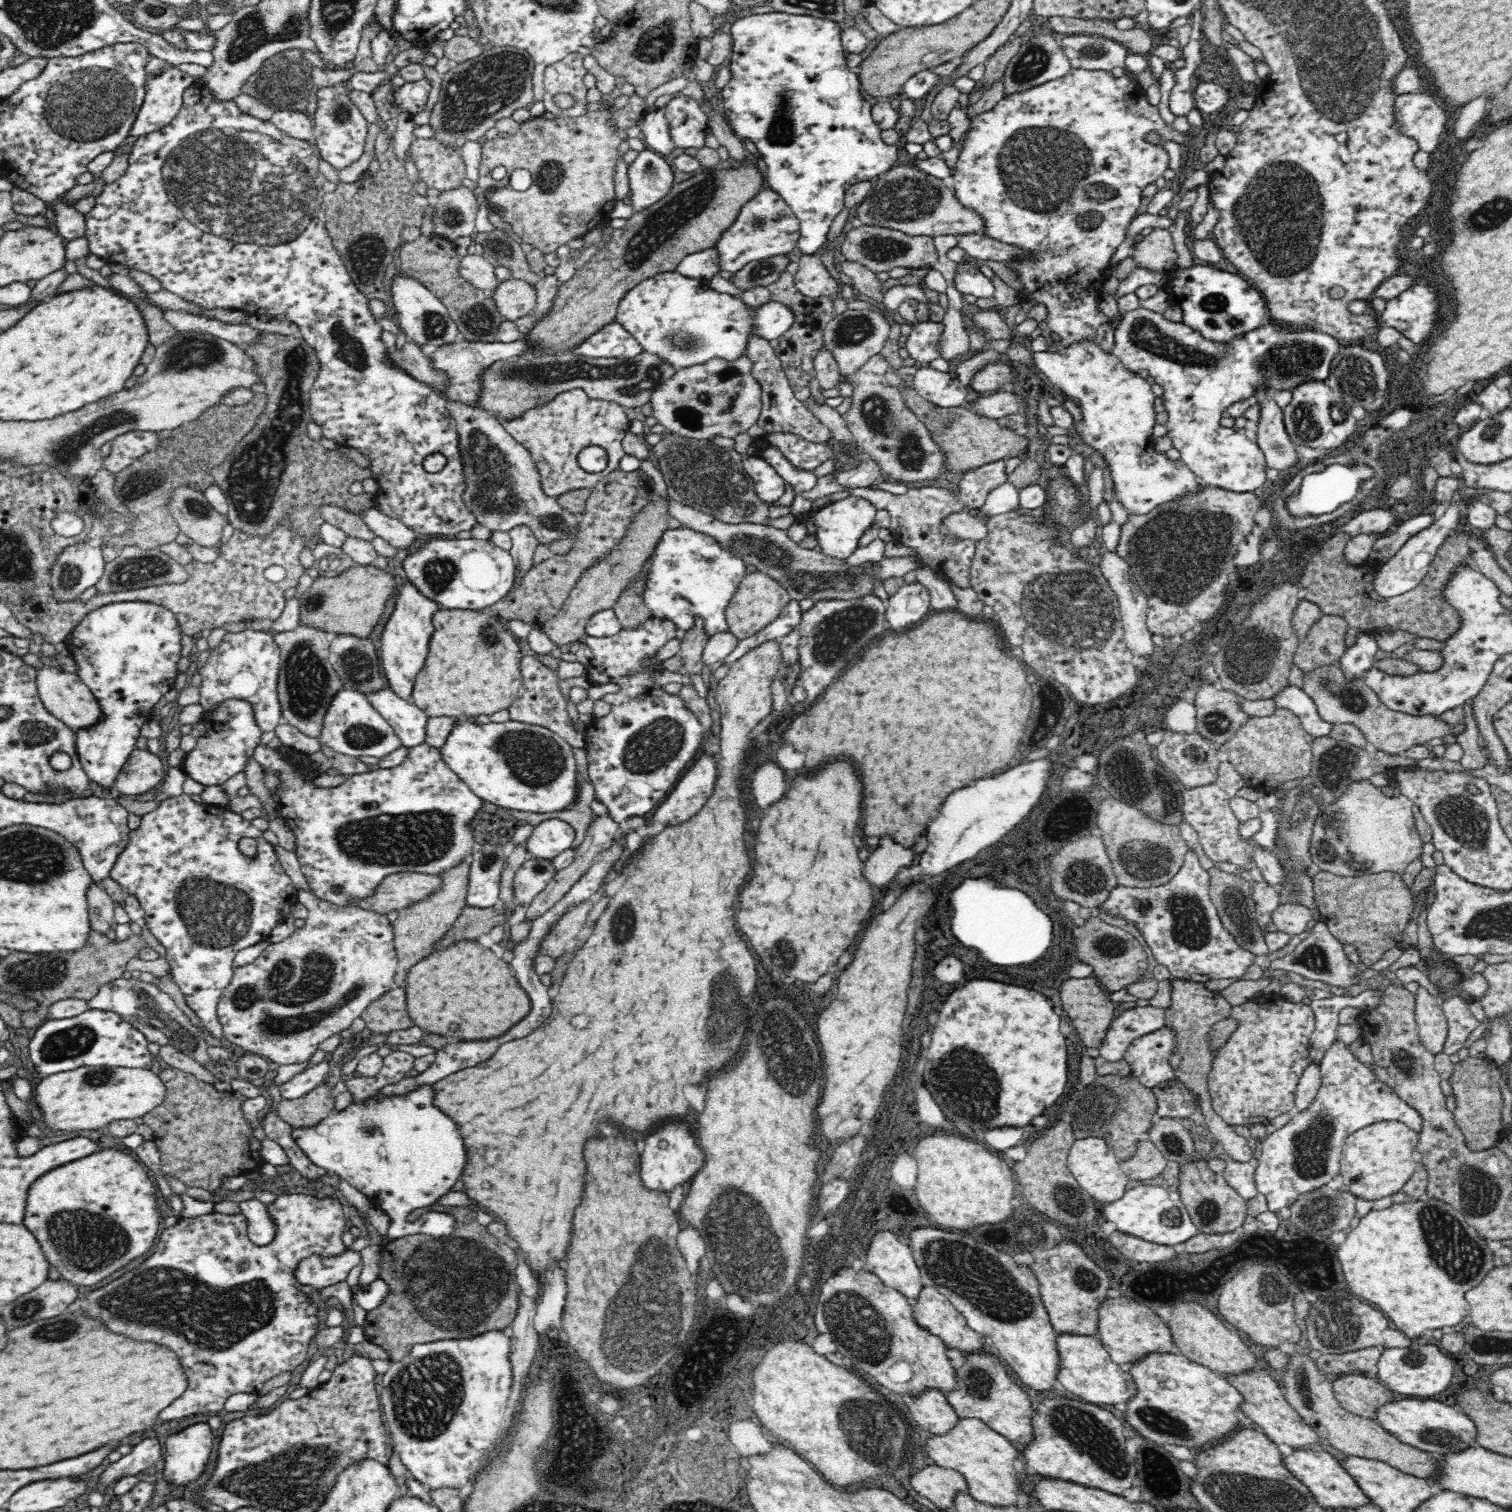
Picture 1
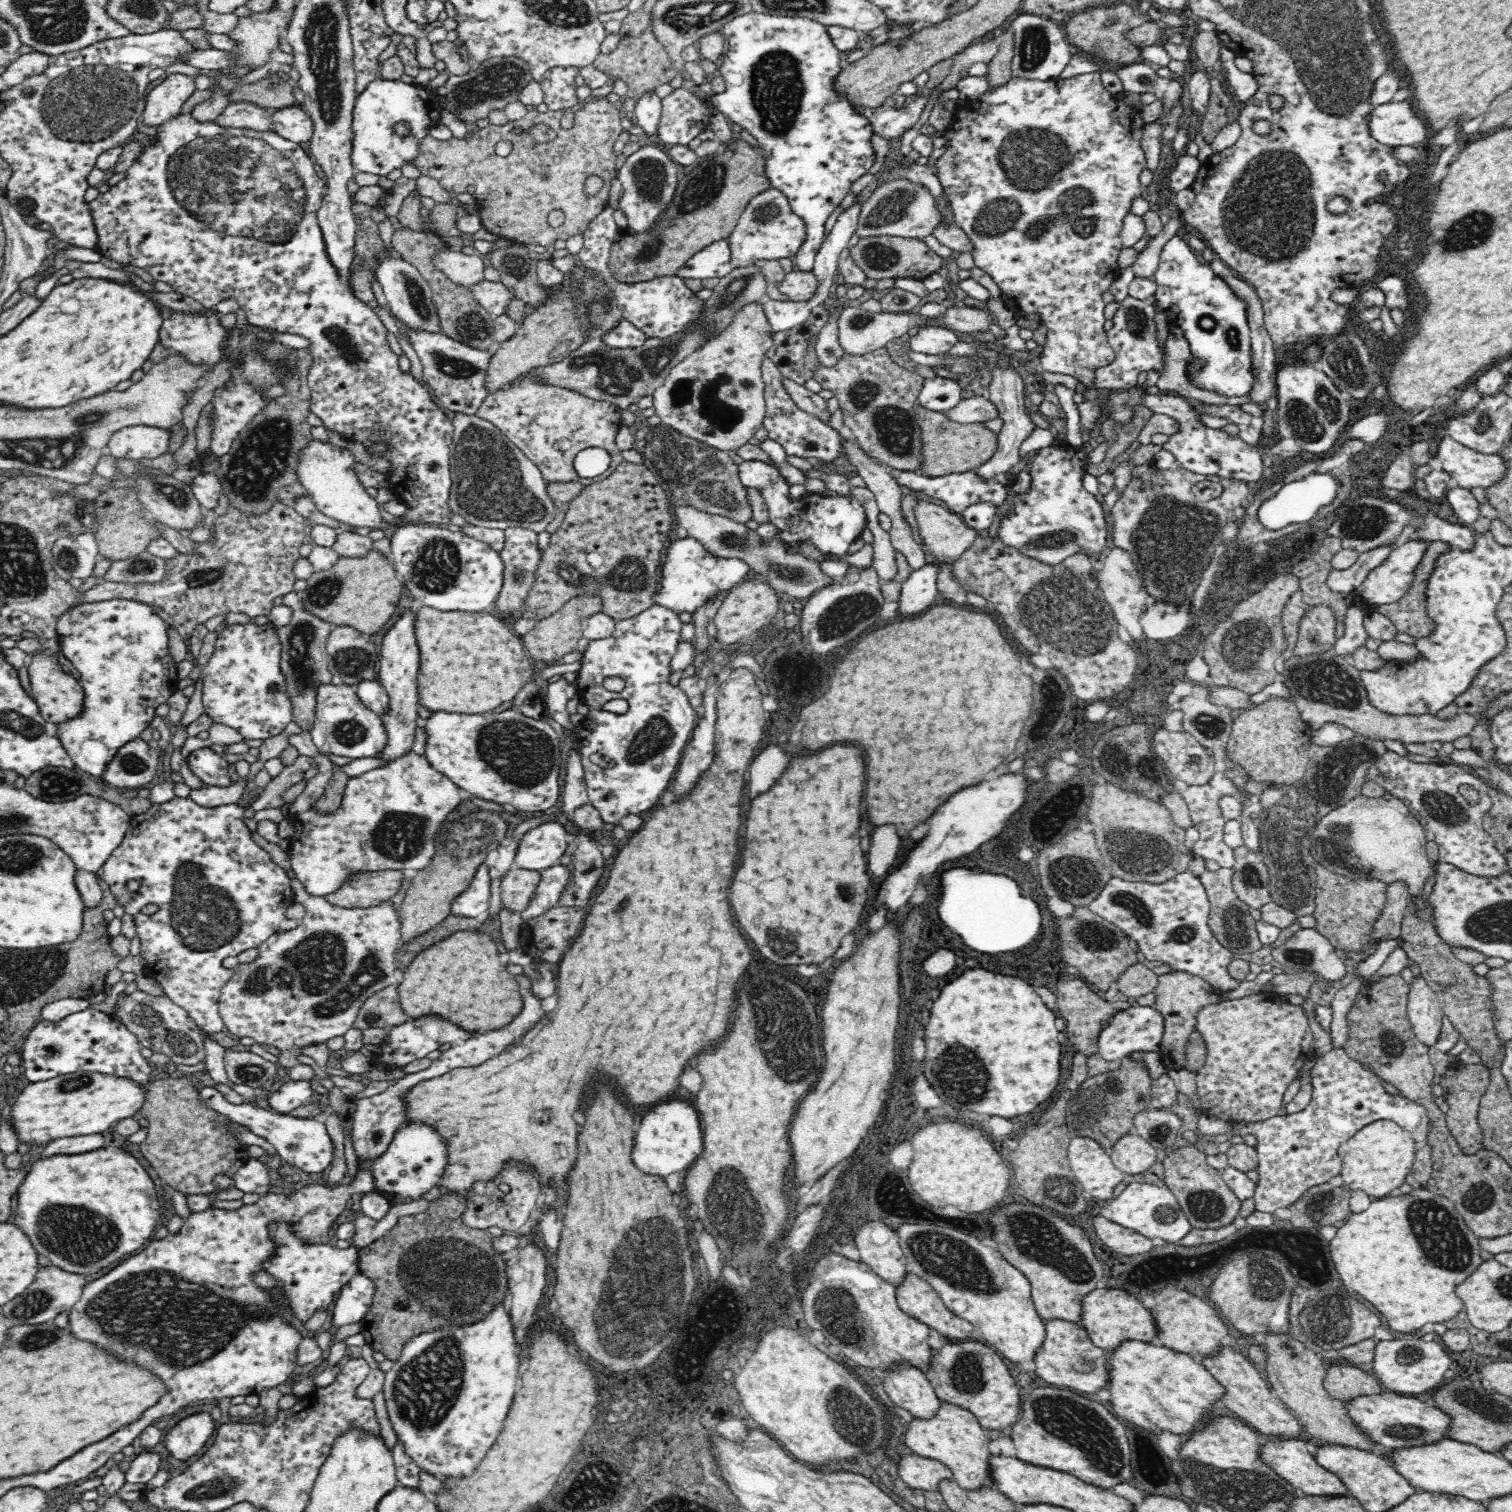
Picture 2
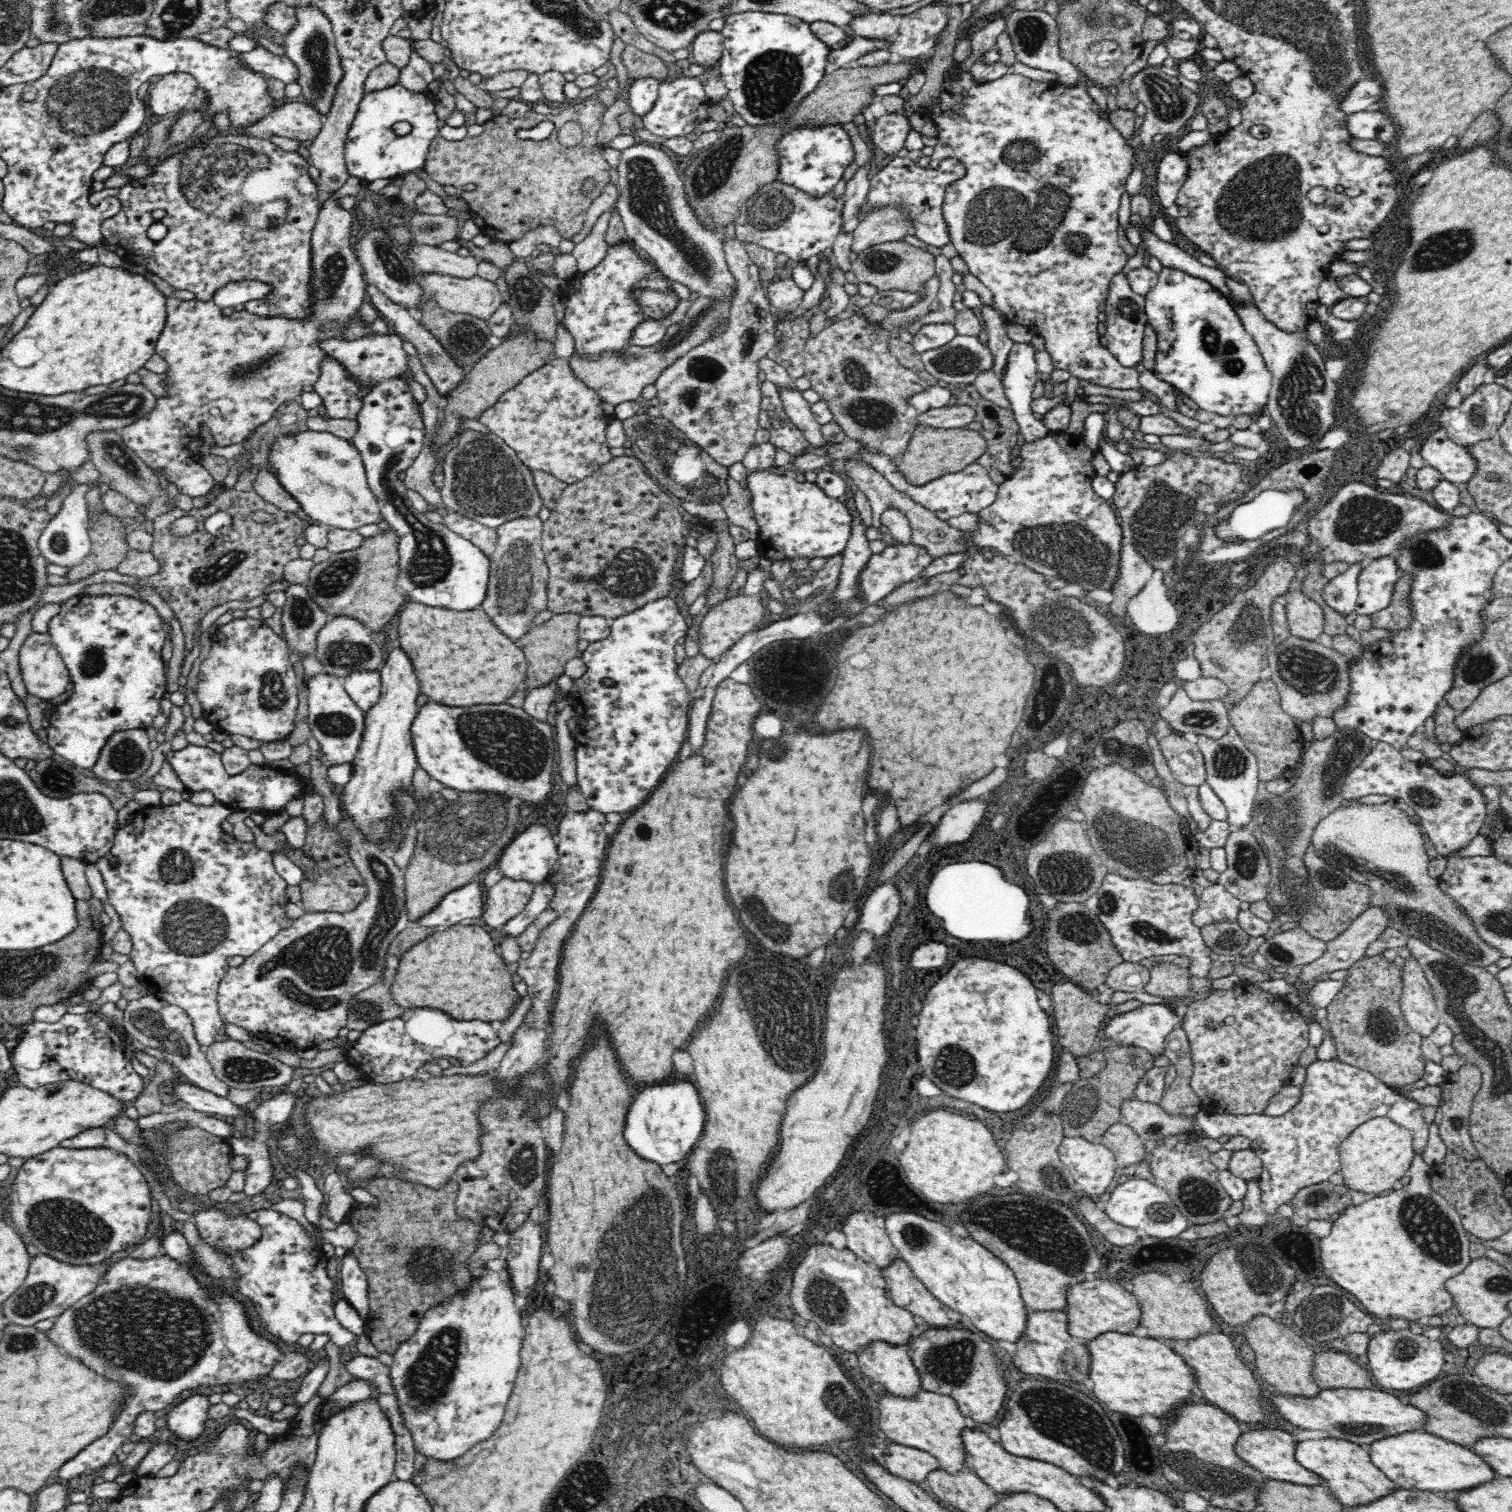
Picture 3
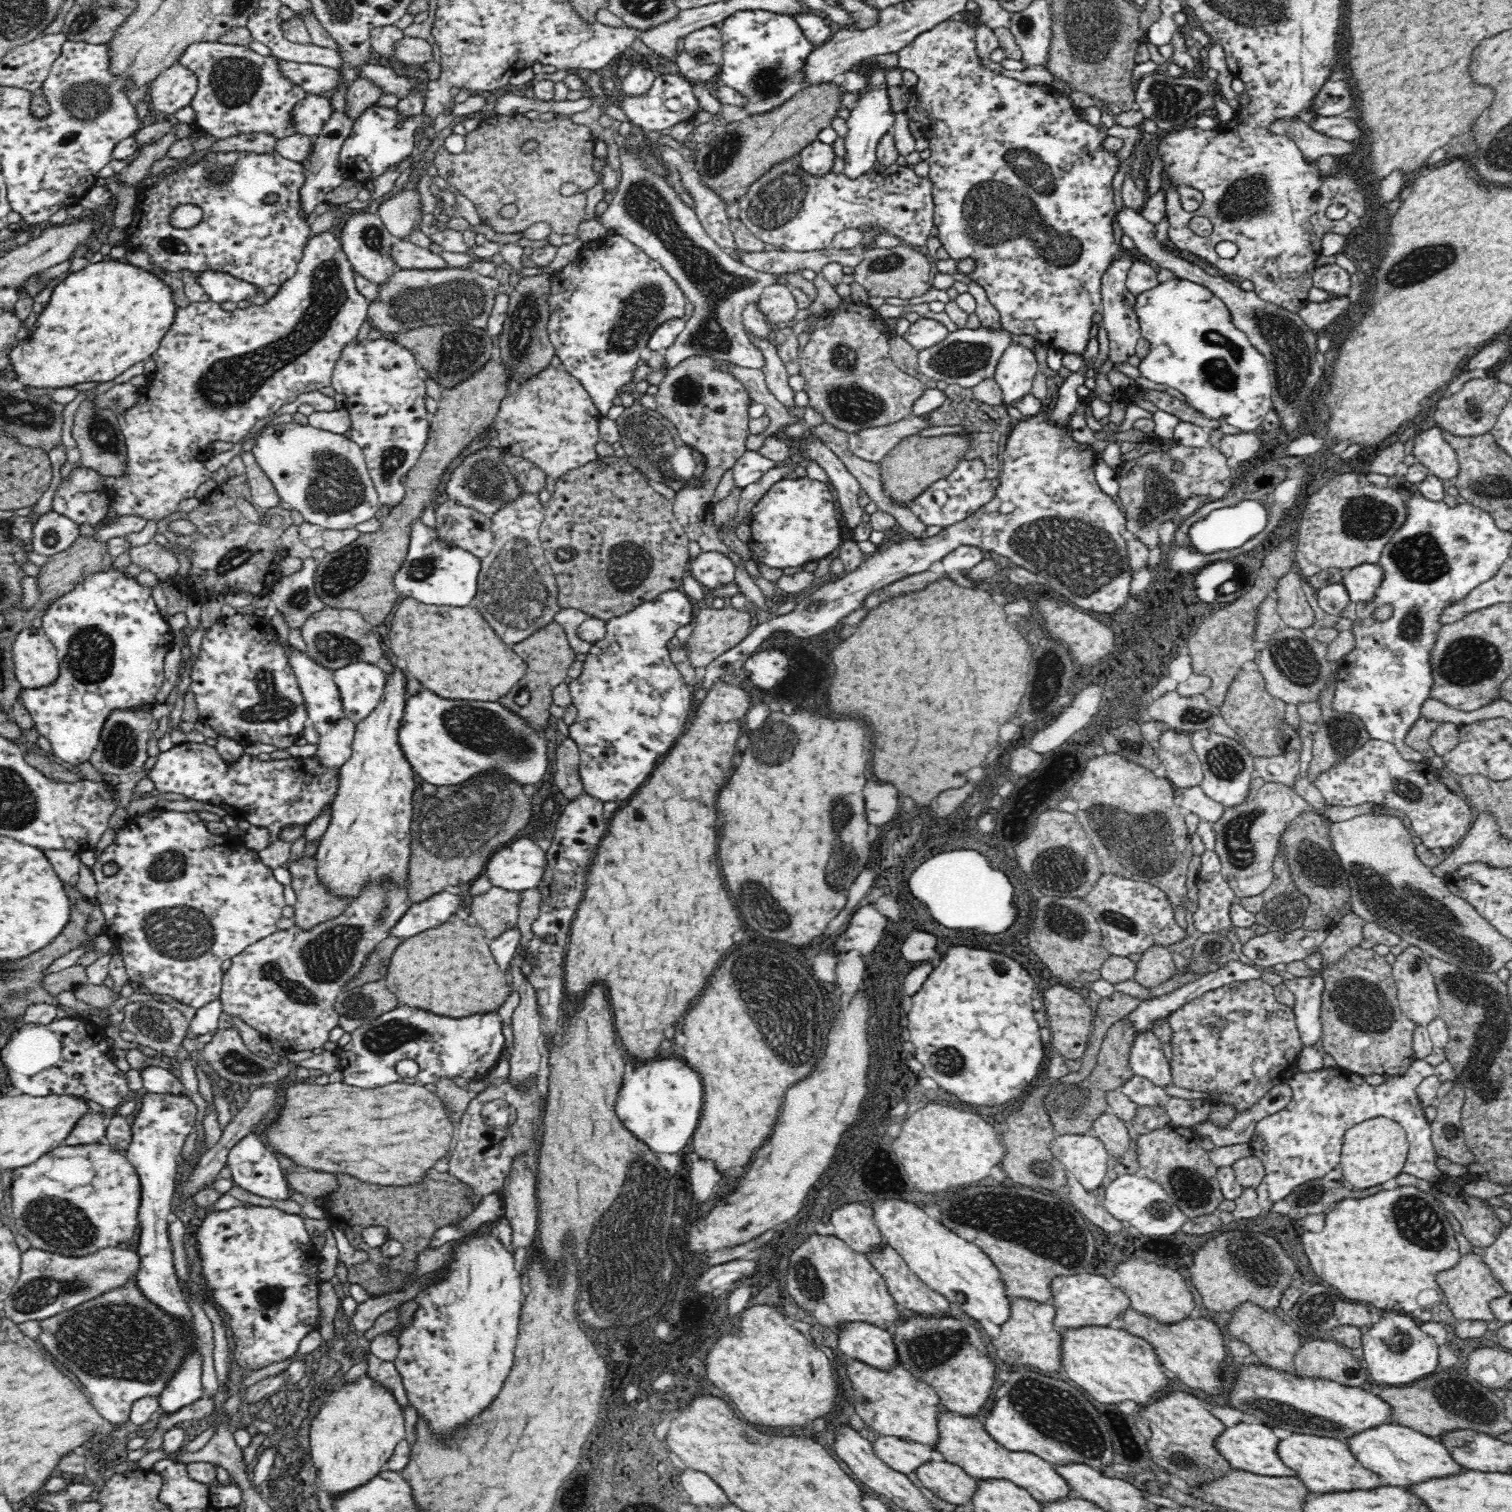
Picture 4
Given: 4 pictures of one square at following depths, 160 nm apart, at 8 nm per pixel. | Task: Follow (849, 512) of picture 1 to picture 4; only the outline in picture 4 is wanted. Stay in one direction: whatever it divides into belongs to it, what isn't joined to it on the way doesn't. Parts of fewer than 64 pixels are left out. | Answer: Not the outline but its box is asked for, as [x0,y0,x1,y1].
[749,478,844,568]

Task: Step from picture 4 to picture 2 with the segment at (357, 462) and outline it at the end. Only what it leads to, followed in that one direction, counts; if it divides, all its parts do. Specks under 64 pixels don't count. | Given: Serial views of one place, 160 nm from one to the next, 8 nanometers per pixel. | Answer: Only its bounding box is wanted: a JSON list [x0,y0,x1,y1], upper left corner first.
[298,439,396,532]

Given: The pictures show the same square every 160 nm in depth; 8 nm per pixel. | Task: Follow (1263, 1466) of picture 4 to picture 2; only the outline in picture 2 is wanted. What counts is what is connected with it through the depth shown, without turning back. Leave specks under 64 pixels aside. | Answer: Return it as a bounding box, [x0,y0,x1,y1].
[1263,1439,1350,1497]

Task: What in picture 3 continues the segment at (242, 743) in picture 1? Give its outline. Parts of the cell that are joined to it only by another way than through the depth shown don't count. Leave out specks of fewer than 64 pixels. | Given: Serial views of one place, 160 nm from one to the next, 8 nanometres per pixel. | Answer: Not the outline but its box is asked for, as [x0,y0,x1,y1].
[165,744,305,816]

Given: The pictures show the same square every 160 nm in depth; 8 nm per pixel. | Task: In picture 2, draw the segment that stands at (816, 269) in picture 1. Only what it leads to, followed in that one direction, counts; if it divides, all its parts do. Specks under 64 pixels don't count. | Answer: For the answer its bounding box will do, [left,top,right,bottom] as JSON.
[779,269,818,301]

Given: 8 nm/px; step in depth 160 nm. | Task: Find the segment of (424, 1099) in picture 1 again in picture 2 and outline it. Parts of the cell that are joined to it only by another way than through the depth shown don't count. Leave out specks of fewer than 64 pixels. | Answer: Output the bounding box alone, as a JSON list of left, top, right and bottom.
[200,1085,450,1206]

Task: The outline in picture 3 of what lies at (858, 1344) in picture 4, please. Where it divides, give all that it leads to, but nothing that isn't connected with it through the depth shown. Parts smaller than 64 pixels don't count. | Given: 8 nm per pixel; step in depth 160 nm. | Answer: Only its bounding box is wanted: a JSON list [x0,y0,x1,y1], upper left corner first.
[858,1340,923,1400]

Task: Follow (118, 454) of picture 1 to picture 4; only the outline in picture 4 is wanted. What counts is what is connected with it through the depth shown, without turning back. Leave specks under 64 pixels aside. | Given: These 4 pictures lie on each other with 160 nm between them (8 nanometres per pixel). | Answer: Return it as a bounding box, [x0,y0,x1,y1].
[53,230,370,528]

